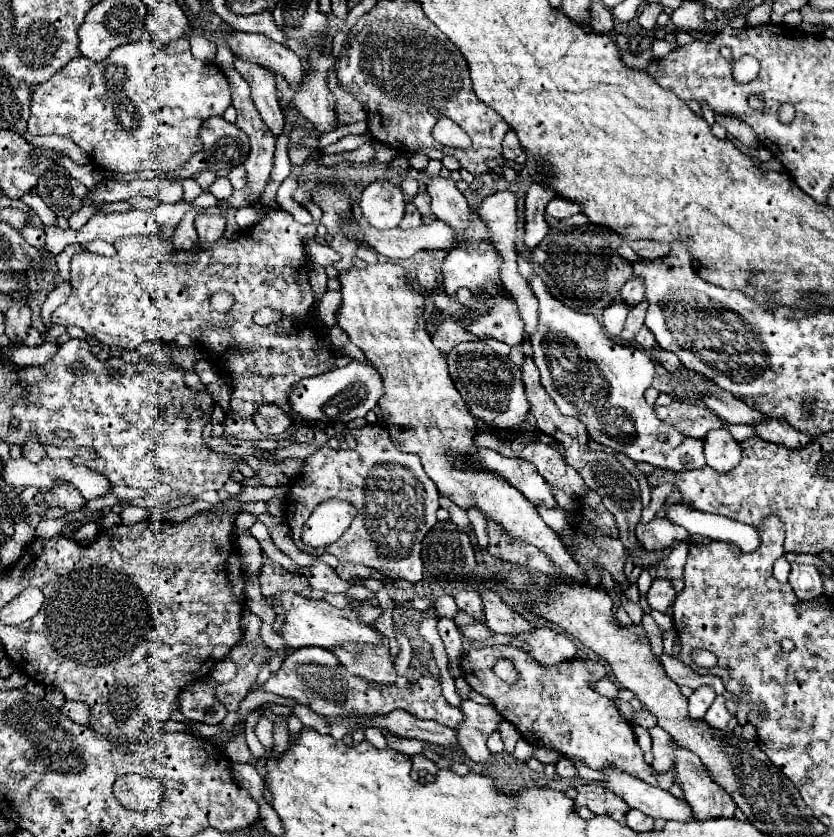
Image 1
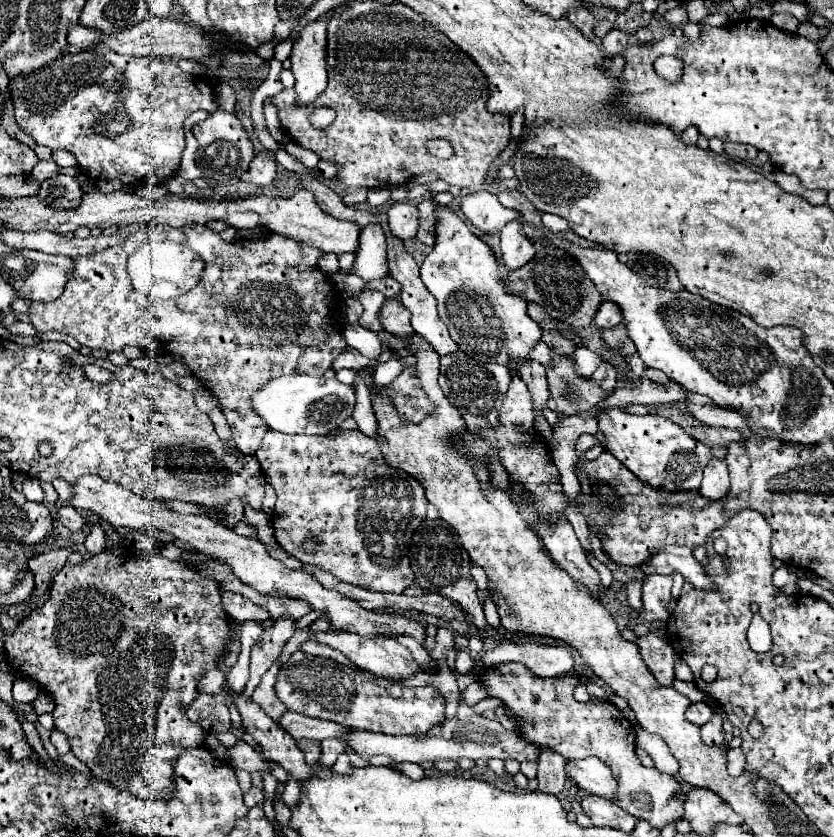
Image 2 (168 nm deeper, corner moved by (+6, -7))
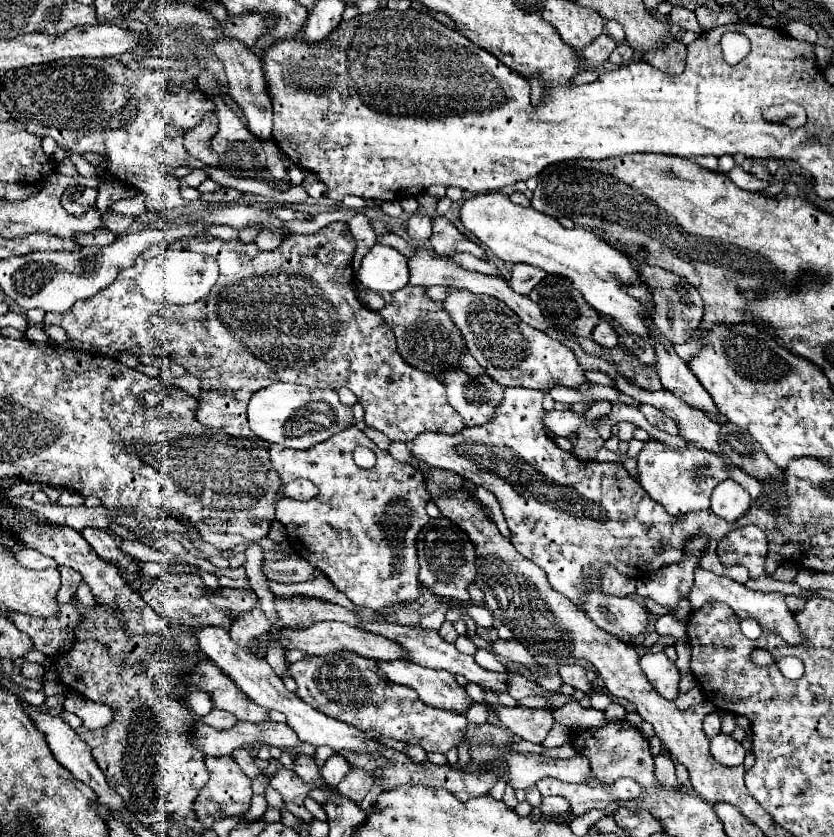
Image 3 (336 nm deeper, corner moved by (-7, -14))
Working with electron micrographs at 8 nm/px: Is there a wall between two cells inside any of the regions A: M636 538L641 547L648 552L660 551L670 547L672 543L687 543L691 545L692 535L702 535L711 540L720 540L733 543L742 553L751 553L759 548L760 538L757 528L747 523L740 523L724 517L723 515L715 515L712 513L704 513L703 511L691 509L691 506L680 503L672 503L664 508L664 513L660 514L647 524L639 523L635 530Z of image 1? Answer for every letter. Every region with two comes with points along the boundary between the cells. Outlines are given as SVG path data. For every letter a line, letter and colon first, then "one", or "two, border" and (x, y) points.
A: two, border (662, 514), (676, 524), (679, 524), (690, 536)

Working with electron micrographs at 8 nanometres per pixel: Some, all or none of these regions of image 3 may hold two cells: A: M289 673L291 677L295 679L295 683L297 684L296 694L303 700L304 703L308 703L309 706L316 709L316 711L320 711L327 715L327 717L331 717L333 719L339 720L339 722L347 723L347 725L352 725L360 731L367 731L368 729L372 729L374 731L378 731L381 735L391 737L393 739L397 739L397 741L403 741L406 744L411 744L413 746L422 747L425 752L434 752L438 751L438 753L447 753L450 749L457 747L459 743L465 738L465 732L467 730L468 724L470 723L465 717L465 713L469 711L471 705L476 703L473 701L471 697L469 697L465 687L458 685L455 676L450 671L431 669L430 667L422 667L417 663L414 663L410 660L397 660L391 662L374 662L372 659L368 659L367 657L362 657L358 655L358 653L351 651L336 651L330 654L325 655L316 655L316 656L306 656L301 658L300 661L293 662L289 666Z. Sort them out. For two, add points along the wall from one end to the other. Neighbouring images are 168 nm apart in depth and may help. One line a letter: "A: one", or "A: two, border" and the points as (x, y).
A: two, border (377, 663), (378, 669), (391, 682), (409, 686), (430, 706), (447, 708), (464, 714)

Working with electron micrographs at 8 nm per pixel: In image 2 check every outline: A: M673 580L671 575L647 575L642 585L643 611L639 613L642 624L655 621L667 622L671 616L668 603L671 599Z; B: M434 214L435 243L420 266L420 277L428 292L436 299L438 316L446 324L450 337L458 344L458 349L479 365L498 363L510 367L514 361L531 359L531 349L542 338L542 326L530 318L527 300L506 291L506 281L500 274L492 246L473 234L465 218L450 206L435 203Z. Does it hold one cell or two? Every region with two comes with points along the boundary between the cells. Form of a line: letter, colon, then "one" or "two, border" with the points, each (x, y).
A: one
B: one

